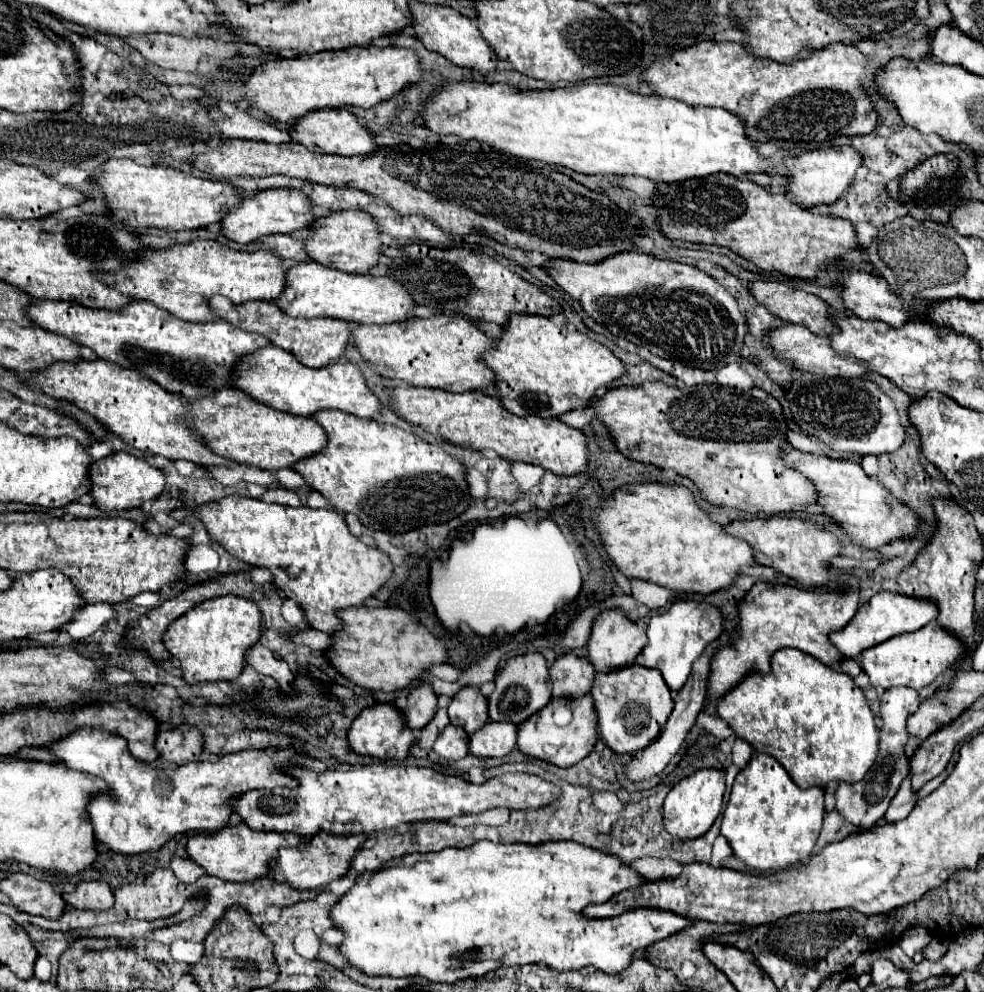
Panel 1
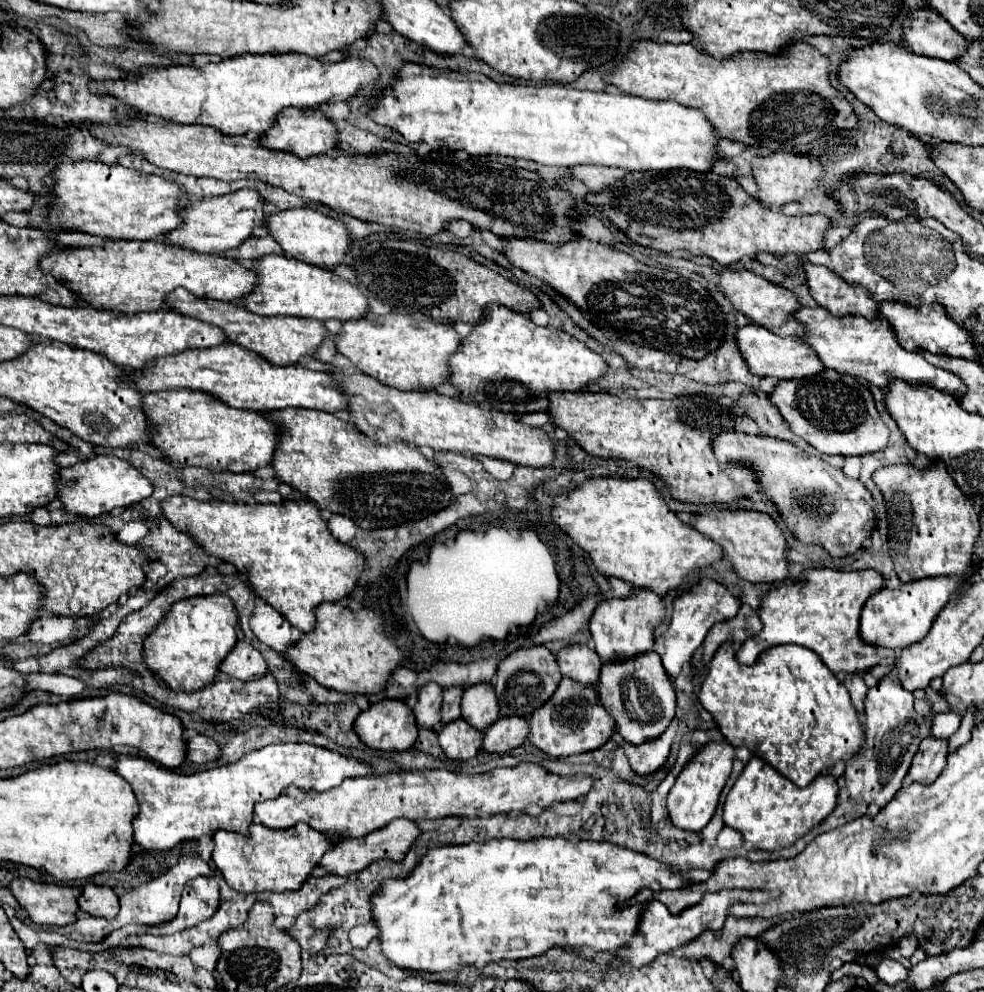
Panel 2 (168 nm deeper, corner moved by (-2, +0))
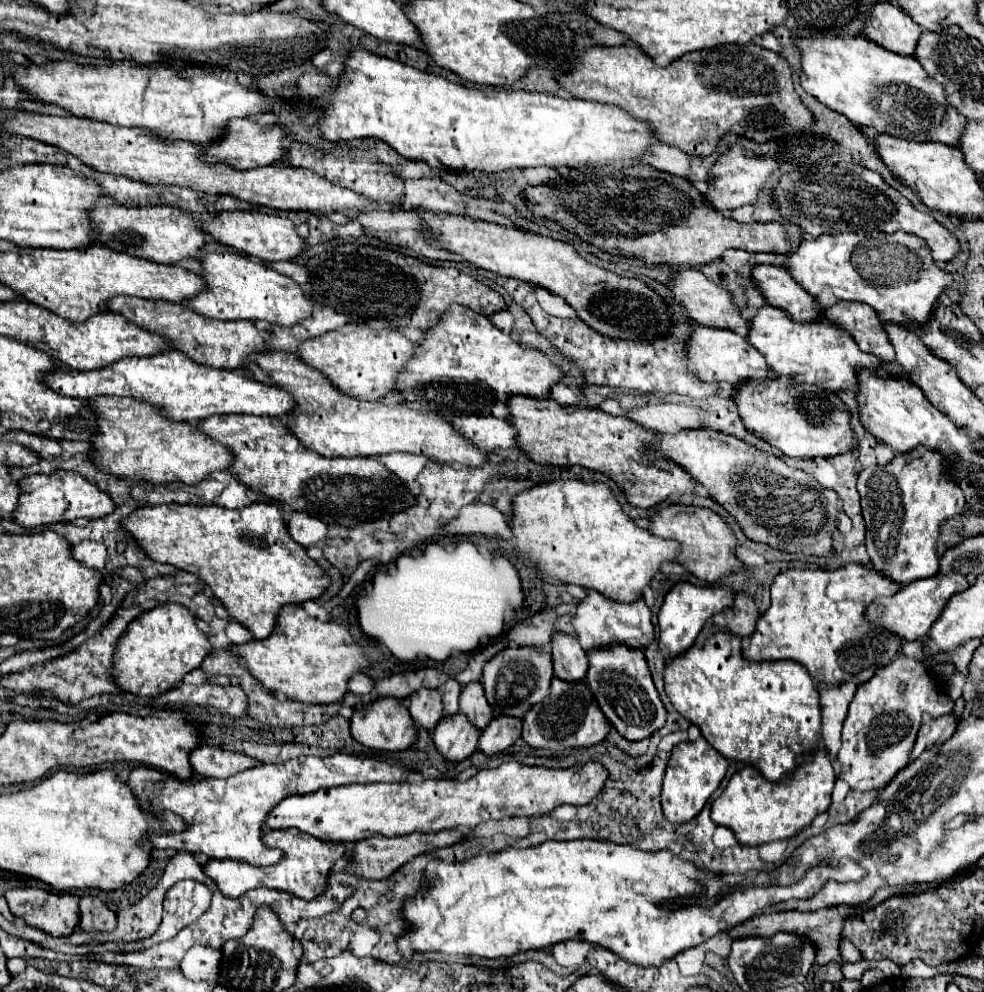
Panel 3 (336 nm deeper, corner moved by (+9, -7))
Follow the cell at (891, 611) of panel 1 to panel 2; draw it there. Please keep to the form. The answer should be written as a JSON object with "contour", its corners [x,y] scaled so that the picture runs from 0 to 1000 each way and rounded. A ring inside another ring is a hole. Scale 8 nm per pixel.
{"contour":[[[967,580],[965,584],[933,584],[927,588],[915,588],[915,592],[911,594],[892,596],[880,606],[876,614],[874,624],[876,644],[886,650],[896,650],[902,654],[923,652],[925,648],[939,644],[957,612],[965,606],[970,596],[974,596],[978,588],[980,584]]]}

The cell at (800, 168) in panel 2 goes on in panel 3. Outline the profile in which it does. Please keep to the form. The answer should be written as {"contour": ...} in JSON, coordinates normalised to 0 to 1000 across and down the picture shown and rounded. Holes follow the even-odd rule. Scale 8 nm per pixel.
{"contour":[[[743,147],[725,167],[723,171],[723,190],[716,196],[723,204],[723,208],[727,208],[731,214],[745,214],[757,206],[767,206],[779,179],[784,177],[784,173],[788,173],[792,169],[792,165],[788,161],[782,159],[771,159],[767,157],[763,151],[757,151],[753,147]]]}

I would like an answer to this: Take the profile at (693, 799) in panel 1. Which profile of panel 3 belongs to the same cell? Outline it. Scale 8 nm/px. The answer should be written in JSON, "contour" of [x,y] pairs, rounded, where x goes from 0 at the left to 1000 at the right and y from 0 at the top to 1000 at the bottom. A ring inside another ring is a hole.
{"contour":[[[716,744],[686,752],[678,770],[674,798],[672,798],[672,813],[676,825],[682,831],[702,829],[702,825],[706,825],[714,817],[721,802],[731,794],[737,778],[739,778],[739,766],[725,752],[721,752]]]}

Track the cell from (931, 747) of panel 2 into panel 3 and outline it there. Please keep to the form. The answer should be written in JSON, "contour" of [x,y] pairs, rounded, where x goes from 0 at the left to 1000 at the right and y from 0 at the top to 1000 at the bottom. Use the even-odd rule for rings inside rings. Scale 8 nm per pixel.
{"contour":[[[940,720],[926,764],[932,764],[938,756],[944,756],[948,752],[958,752],[971,740],[971,734],[973,734],[973,726],[968,724],[968,720],[954,722],[954,724],[946,724]]]}

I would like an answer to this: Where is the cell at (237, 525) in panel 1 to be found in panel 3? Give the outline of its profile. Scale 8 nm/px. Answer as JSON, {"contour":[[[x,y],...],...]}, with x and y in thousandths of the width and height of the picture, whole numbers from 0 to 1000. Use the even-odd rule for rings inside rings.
{"contour":[[[164,508],[164,510],[143,510],[125,526],[125,532],[131,534],[141,550],[160,567],[176,569],[188,577],[198,579],[206,585],[218,603],[223,603],[231,613],[237,625],[253,633],[263,645],[273,643],[282,631],[284,615],[290,609],[308,609],[312,605],[324,603],[334,591],[336,583],[332,577],[312,560],[312,552],[302,548],[292,534],[288,516],[279,508],[255,508],[251,512],[233,514],[225,510],[186,510],[186,508]]]}

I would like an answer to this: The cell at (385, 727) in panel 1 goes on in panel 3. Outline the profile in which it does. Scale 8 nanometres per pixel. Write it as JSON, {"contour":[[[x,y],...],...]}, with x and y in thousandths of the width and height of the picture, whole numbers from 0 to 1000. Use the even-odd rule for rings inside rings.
{"contour":[[[389,702],[389,704],[383,704],[381,708],[369,712],[367,716],[361,716],[361,720],[357,724],[357,742],[373,754],[405,758],[405,756],[414,756],[422,748],[424,736],[422,736],[416,716],[410,714],[405,706]]]}

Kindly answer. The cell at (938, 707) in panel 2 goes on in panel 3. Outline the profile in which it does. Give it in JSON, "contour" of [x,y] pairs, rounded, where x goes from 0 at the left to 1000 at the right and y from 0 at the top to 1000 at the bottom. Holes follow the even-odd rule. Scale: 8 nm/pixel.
{"contour":[[[914,661],[903,671],[893,673],[885,685],[871,694],[863,710],[863,720],[857,730],[857,752],[851,760],[855,770],[853,786],[861,788],[869,798],[889,796],[893,802],[910,780],[922,772],[938,720],[954,724],[966,720],[966,716],[968,710],[960,694],[952,690],[946,675],[930,663]],[[914,690],[922,692],[920,700],[914,700]]]}

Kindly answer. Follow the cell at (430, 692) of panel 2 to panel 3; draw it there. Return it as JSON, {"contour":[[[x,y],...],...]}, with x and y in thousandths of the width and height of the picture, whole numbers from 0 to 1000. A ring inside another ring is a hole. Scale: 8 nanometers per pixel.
{"contour":[[[426,694],[418,700],[416,720],[424,734],[440,736],[444,728],[450,724],[450,712],[448,712],[448,698],[438,694]]]}

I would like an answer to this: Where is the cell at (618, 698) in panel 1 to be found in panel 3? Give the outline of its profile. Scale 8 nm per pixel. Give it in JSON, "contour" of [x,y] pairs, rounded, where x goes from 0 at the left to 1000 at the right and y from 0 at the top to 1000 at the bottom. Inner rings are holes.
{"contour":[[[621,651],[615,655],[601,655],[599,659],[597,690],[605,700],[605,706],[617,726],[635,746],[653,746],[662,744],[666,736],[676,730],[676,714],[670,704],[670,698],[662,685],[655,661],[651,655],[641,655],[637,651]]]}

